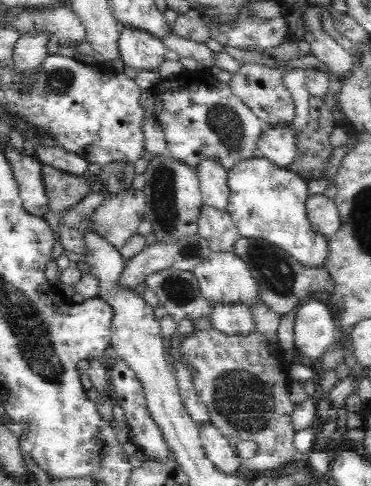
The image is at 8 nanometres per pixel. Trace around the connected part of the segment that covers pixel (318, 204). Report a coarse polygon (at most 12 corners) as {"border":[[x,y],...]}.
{"border":[[322,194],[304,200],[307,220],[317,233],[340,228],[337,205]]}

